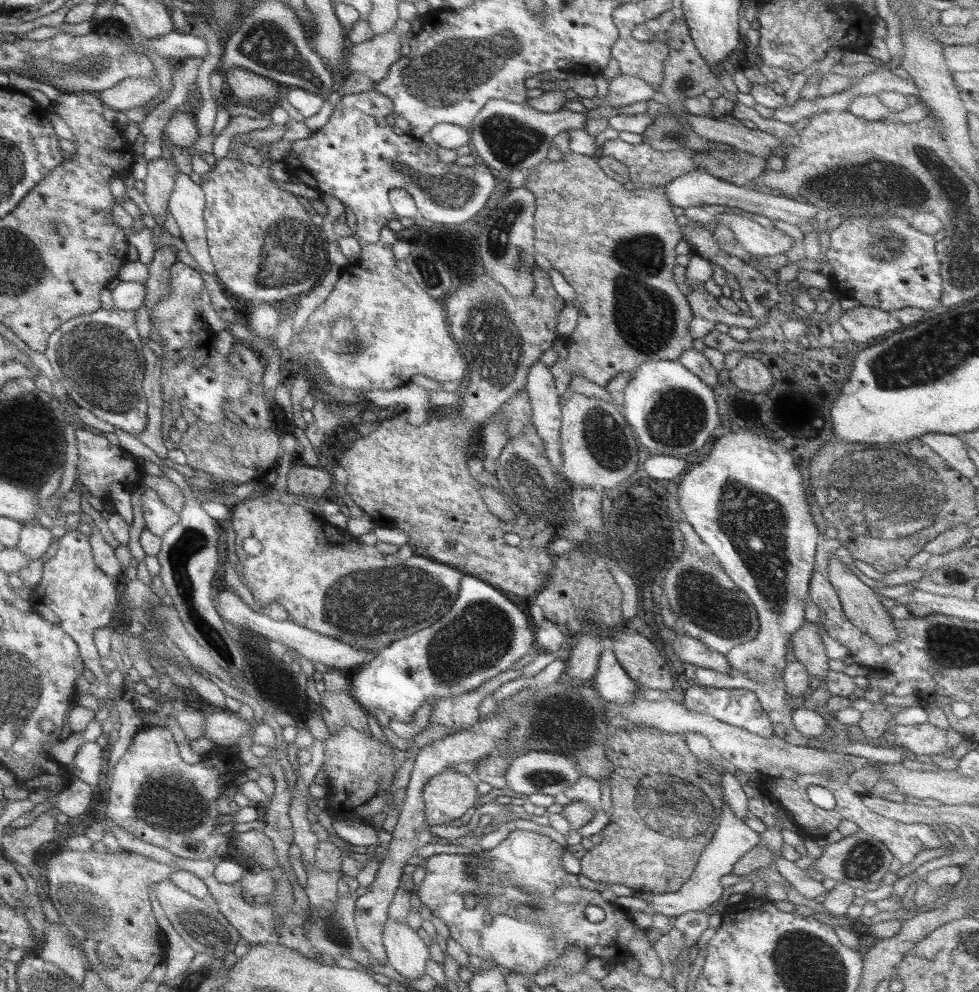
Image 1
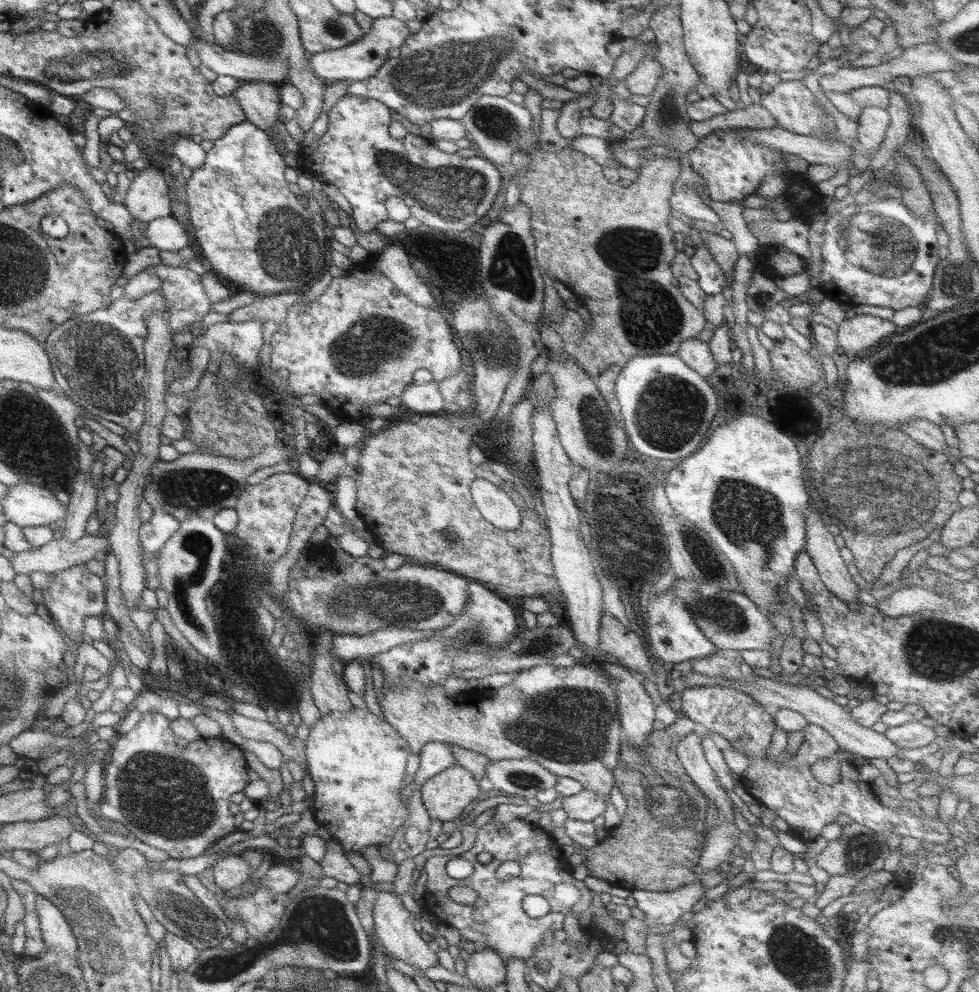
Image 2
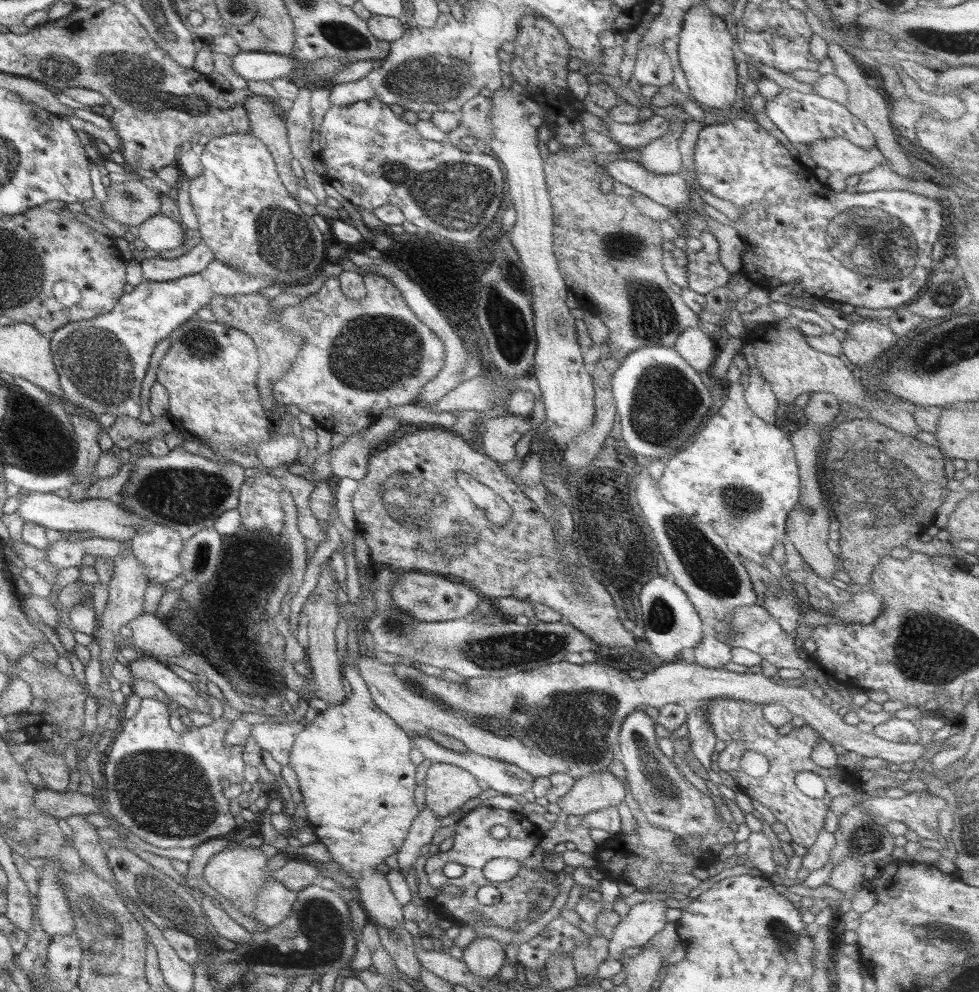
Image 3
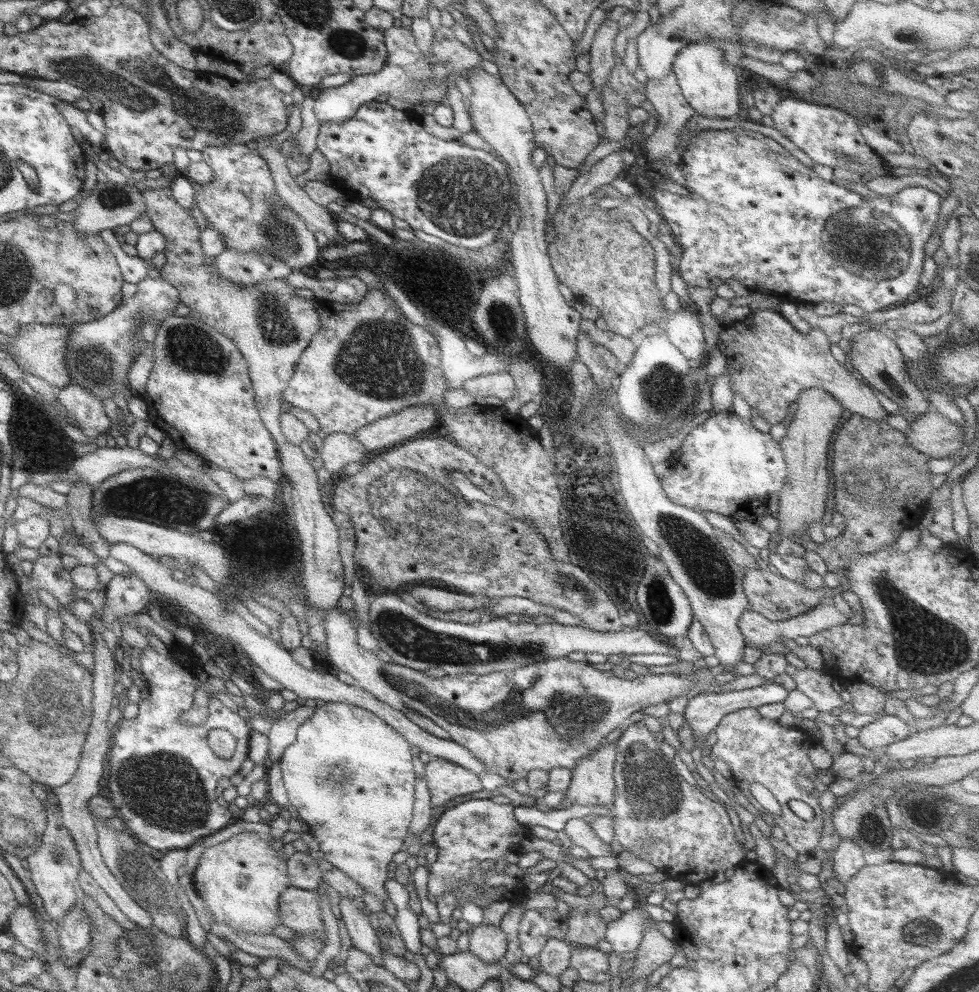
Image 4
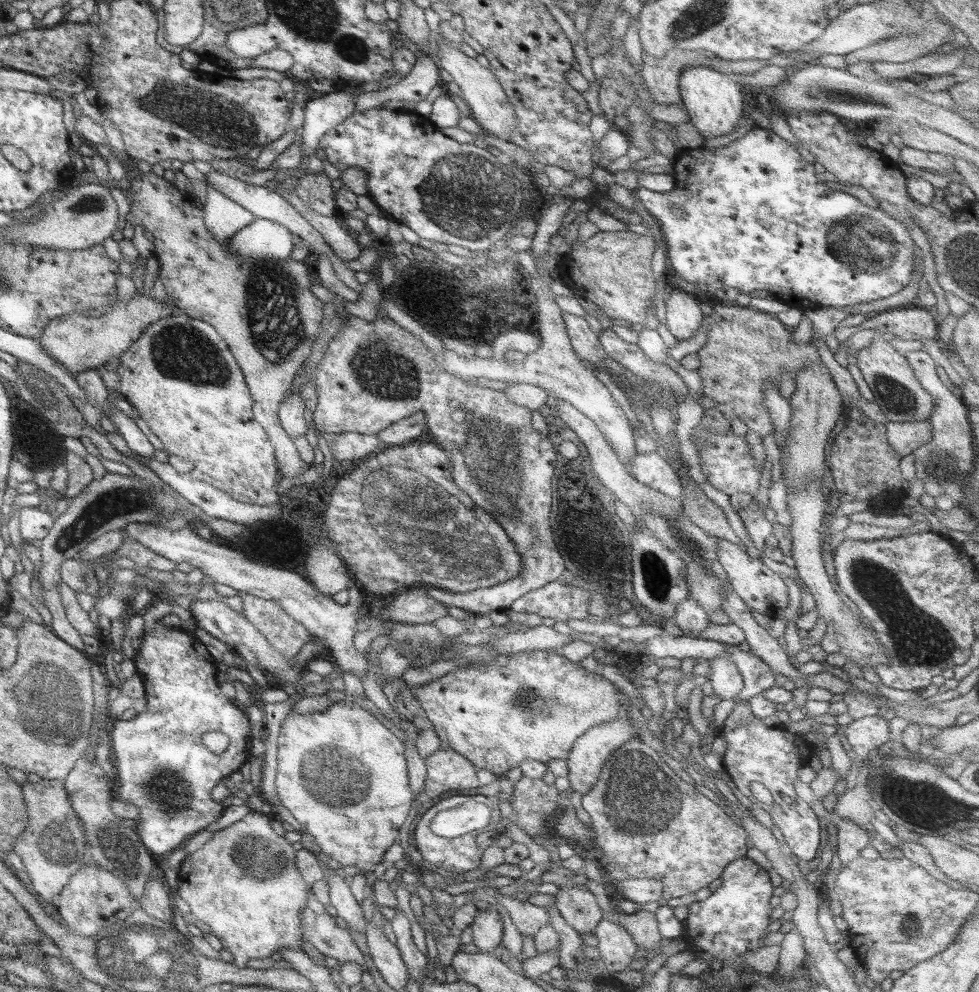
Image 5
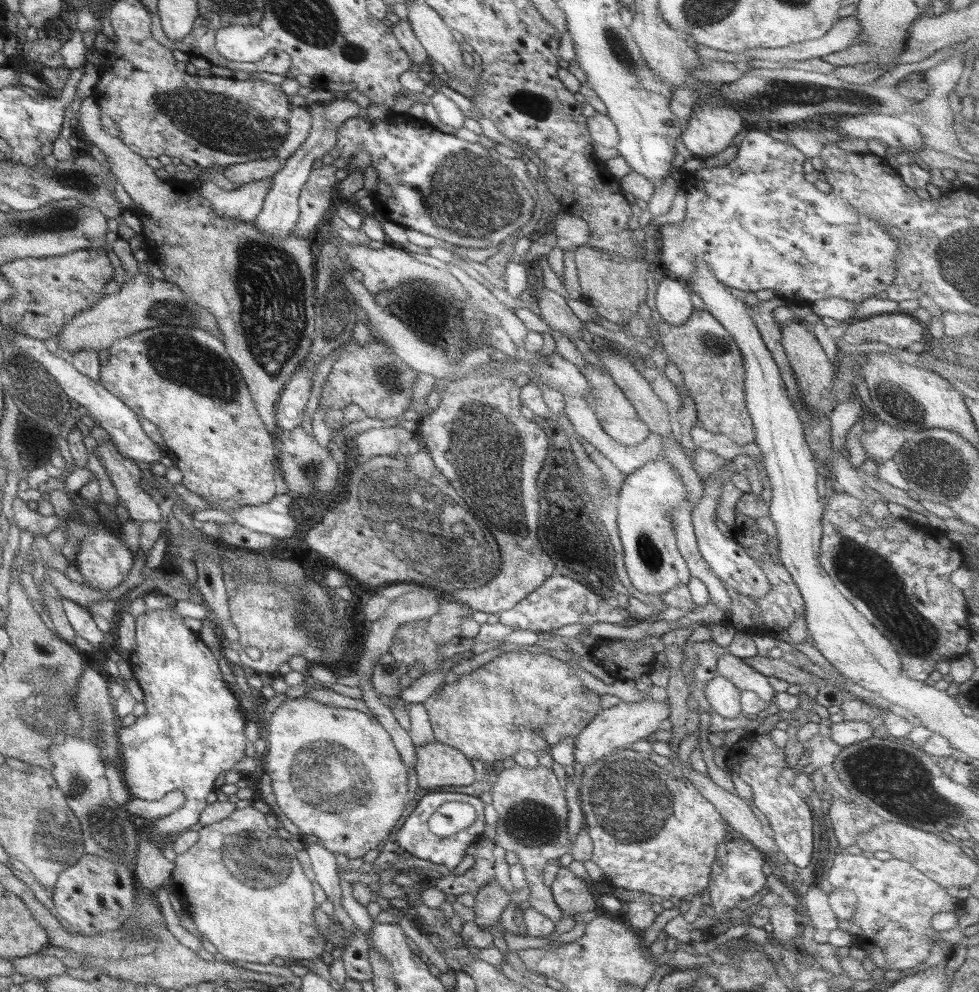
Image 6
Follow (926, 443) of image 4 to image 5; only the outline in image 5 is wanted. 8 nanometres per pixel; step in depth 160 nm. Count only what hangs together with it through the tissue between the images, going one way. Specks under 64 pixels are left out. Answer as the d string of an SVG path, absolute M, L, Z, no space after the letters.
M928 419L915 422L891 422L885 426L886 441L901 457L911 454L918 446L925 444L930 437L930 422Z

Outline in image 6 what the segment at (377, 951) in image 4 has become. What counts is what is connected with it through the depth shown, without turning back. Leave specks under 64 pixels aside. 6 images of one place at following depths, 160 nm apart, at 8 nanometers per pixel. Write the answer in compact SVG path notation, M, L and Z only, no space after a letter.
M305 835L300 836L308 854L311 870L314 874L314 884L323 890L326 899L332 904L340 904L341 889L339 889L339 877L333 853L327 852L321 845L316 843L307 844Z

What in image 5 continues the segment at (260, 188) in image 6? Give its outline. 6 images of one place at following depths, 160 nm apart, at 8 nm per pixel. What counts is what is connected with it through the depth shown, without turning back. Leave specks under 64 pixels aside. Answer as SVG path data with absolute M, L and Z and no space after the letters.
M207 183L205 191L205 203L202 205L203 222L209 235L213 235L217 243L230 239L237 230L247 227L253 220L251 213L211 189Z

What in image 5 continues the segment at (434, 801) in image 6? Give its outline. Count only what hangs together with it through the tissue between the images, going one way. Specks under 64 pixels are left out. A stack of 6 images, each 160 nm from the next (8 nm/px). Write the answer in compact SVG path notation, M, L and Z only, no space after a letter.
M451 796L450 798L445 798L444 800L438 800L438 802L435 804L431 804L430 808L421 814L422 817L419 819L415 830L411 832L411 845L412 852L419 854L420 859L422 859L425 864L434 864L435 866L443 868L443 870L447 870L452 873L464 873L467 872L467 870L473 870L479 866L479 858L481 858L482 850L477 847L477 843L475 843L475 837L480 832L494 830L495 824L497 824L497 820L499 820L501 813L497 806L497 798L487 797L481 799L482 802L484 802L489 808L491 808L491 810L493 810L491 814L495 814L495 816L490 819L489 824L487 824L482 829L471 831L467 834L460 834L459 836L455 836L455 838L452 839L437 836L429 830L429 822L431 822L431 818L433 818L437 812L455 808L465 803L467 800L469 800L469 798L465 796Z

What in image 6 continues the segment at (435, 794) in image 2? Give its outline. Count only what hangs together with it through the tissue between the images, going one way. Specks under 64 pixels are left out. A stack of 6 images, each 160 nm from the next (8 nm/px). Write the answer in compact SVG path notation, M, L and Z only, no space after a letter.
M434 740L415 748L413 771L419 788L469 786L478 779L469 759L451 746Z

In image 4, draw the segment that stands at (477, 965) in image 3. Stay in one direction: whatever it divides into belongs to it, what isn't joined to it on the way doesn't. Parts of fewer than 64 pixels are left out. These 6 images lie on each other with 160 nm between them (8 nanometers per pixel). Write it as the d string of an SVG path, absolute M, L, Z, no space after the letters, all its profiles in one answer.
M482 924L473 926L468 937L468 951L483 963L501 962L506 951L505 935L499 926Z

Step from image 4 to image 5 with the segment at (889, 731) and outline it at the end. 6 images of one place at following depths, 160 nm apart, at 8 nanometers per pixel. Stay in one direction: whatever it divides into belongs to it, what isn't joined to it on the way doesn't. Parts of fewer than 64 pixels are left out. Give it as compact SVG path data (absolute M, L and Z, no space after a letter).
M874 715L852 720L842 728L841 733L851 746L849 754L852 758L851 766L843 778L846 789L851 790L857 784L855 777L868 752L875 748L883 749L885 742L891 740L887 723L883 718Z

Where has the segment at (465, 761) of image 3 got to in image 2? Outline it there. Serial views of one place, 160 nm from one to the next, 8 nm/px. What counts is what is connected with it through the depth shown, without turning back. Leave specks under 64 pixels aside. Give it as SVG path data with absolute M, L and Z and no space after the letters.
M530 758L489 761L484 776L493 788L524 802L537 792L553 788L558 776Z

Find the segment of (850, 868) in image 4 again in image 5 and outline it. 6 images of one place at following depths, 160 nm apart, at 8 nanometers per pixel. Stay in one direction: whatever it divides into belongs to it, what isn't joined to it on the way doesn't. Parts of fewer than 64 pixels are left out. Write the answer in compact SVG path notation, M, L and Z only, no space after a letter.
M834 819L837 828L835 854L840 864L846 864L859 856L859 852L868 845L869 834L848 820Z

